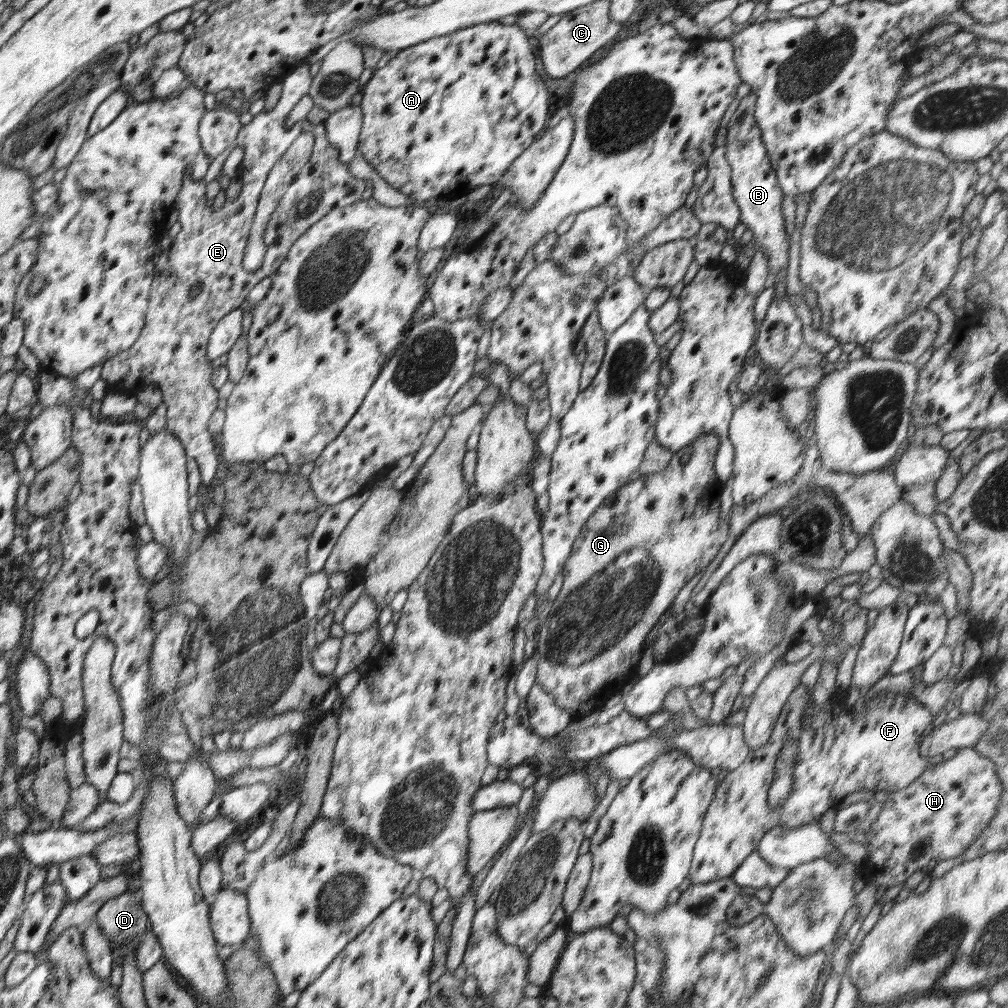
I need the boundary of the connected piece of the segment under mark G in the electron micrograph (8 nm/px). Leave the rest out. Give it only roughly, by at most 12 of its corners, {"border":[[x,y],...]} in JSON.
{"border":[[719,436],[604,499],[537,625],[575,720],[716,556]]}

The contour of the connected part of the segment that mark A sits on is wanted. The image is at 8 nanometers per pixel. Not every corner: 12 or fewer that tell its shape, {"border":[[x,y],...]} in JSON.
{"border":[[483,22],[395,52],[358,152],[427,205],[542,132],[530,37]]}

